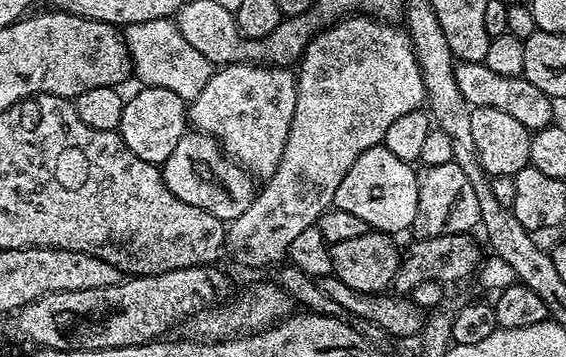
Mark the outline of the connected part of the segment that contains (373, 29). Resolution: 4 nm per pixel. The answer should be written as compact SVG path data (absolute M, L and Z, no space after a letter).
M343 16L319 29L306 45L296 70L298 91L284 156L280 156L276 172L265 179L263 186L266 187L255 193L248 209L228 224L227 251L238 263L248 268L279 265L287 257L292 240L296 240L304 228L315 225L322 213L334 206L336 188L340 188L340 180L348 176L348 168L352 168L368 148L383 145L388 128L404 116L404 112L417 110L426 102L426 88L410 35L401 25L394 25L398 24L373 16Z

